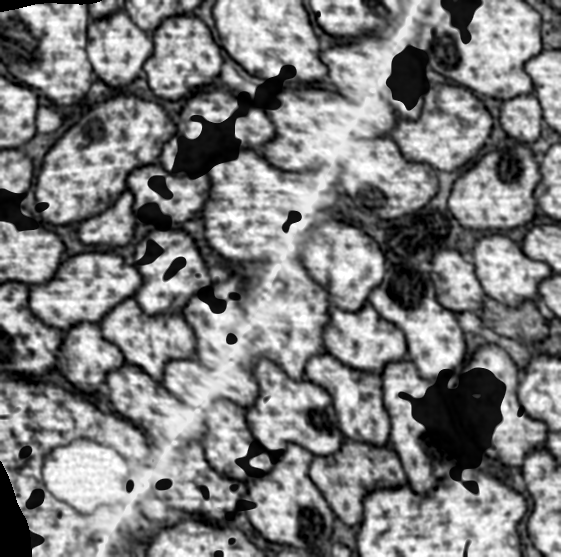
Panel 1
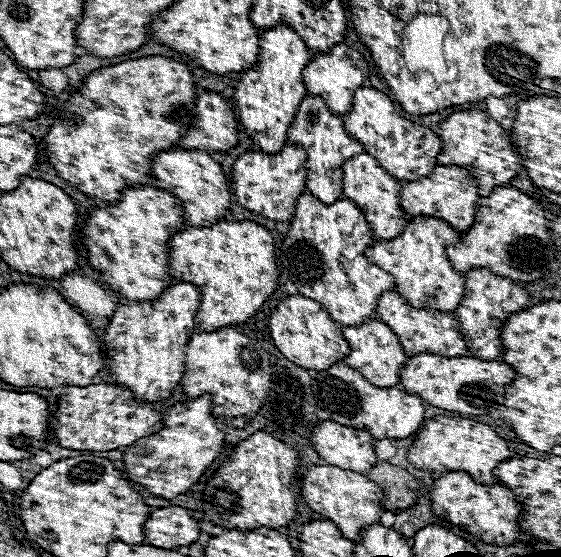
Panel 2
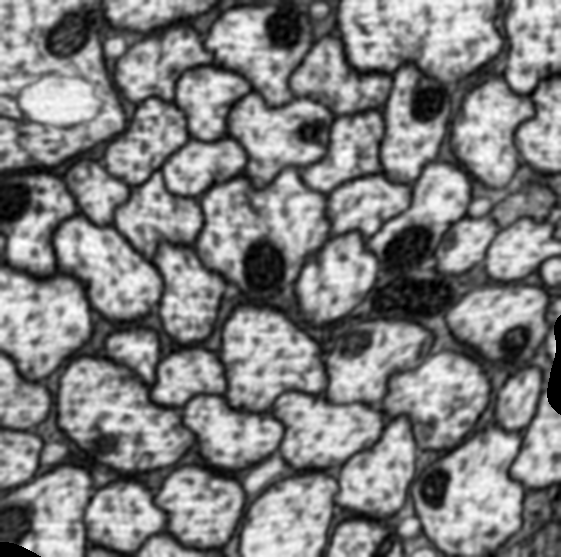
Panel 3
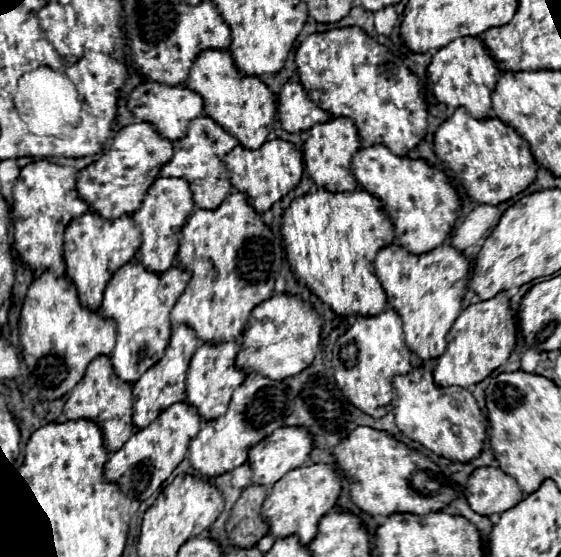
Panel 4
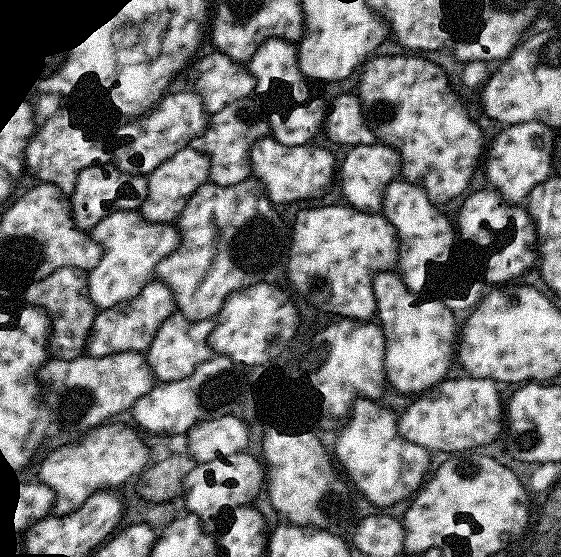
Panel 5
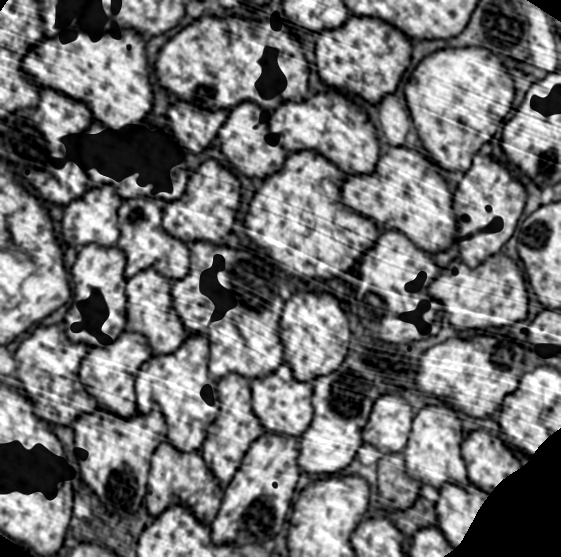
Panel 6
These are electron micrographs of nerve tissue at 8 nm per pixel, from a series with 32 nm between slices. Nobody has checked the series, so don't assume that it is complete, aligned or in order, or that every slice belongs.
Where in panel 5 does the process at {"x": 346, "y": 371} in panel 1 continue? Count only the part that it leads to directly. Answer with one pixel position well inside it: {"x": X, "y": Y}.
{"x": 130, "y": 326}

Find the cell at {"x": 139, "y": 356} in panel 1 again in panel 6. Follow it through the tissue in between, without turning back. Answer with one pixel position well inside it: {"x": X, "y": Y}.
{"x": 143, "y": 236}

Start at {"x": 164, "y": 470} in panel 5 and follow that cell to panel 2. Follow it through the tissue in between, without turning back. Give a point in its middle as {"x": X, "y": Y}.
{"x": 400, "y": 493}

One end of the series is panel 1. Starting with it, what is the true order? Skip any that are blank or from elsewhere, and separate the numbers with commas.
1, 3, 4, 2, 6, 5

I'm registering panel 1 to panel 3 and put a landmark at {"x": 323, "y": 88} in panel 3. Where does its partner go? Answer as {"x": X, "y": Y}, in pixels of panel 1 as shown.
{"x": 339, "y": 471}

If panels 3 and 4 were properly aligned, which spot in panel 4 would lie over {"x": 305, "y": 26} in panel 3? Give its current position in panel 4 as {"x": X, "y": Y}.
{"x": 53, "y": 392}

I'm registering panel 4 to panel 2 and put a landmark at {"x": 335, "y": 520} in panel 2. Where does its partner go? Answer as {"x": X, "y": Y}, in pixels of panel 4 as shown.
{"x": 315, "y": 520}

